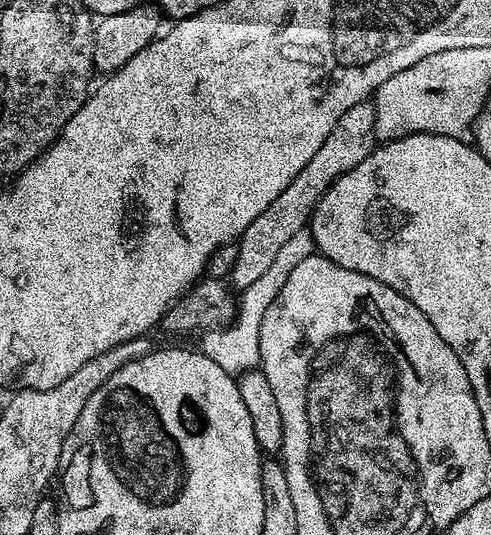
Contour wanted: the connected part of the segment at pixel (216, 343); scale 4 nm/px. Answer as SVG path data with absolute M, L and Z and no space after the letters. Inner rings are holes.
M305 229L292 235L284 243L283 249L276 254L275 261L271 262L271 266L268 267L263 277L256 279L252 287L241 292L231 325L223 326L222 329L207 330L201 336L203 337L202 345L200 345L201 352L213 362L218 363L220 367L224 367L224 371L228 371L231 375L239 375L248 372L249 369L257 368L260 363L260 325L263 323L269 304L276 299L276 295L280 295L285 280L292 273L292 268L301 263L303 259L315 256L315 253L314 238L309 230Z

